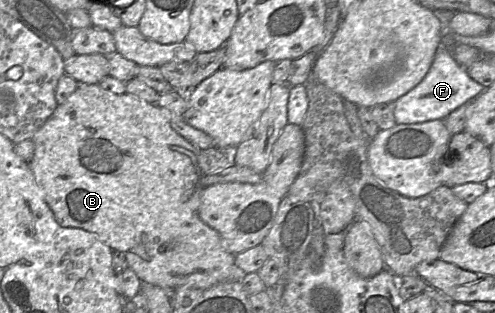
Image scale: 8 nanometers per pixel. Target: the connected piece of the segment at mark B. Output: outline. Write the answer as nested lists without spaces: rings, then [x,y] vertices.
[[[79,84],[78,88],[67,98],[67,100],[57,105],[55,111],[53,114],[48,118],[48,120],[42,125],[42,127],[35,133],[33,138],[31,140],[34,143],[35,151],[34,156],[32,160],[29,163],[29,167],[31,168],[31,171],[35,177],[35,182],[40,187],[40,189],[43,192],[44,199],[46,203],[48,204],[49,208],[53,212],[53,215],[56,219],[56,221],[59,223],[59,225],[63,227],[73,227],[73,228],[80,228],[85,231],[94,233],[98,236],[99,240],[101,240],[104,244],[106,244],[108,247],[110,247],[113,251],[119,251],[124,253],[126,260],[129,265],[129,269],[133,270],[133,272],[138,276],[138,278],[141,280],[143,284],[150,284],[155,285],[159,287],[164,288],[172,288],[176,289],[178,287],[189,287],[189,288],[195,288],[195,289],[208,289],[218,283],[228,281],[228,280],[240,280],[241,277],[244,275],[241,275],[241,273],[238,271],[238,268],[235,265],[235,255],[228,252],[223,244],[223,241],[218,234],[217,231],[209,227],[207,224],[205,224],[198,215],[198,209],[200,206],[201,201],[201,193],[203,190],[202,186],[202,178],[204,176],[203,172],[200,169],[199,166],[199,155],[201,150],[197,147],[195,147],[193,144],[191,144],[188,140],[186,140],[184,137],[179,135],[171,126],[170,120],[169,120],[169,113],[167,110],[162,109],[157,104],[154,103],[148,103],[145,100],[141,99],[140,97],[130,94],[130,93],[124,93],[124,94],[115,94],[113,92],[110,92],[108,90],[103,89],[100,84]]]

